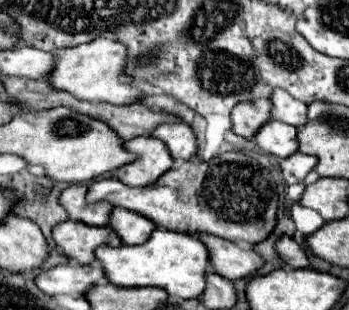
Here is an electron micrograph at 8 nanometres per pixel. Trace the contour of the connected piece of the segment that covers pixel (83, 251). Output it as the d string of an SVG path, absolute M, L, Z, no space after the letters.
M76 220L56 224L52 230L52 238L56 246L60 246L70 260L78 260L78 264L90 264L94 260L94 250L102 244L122 244L108 226L86 226Z

